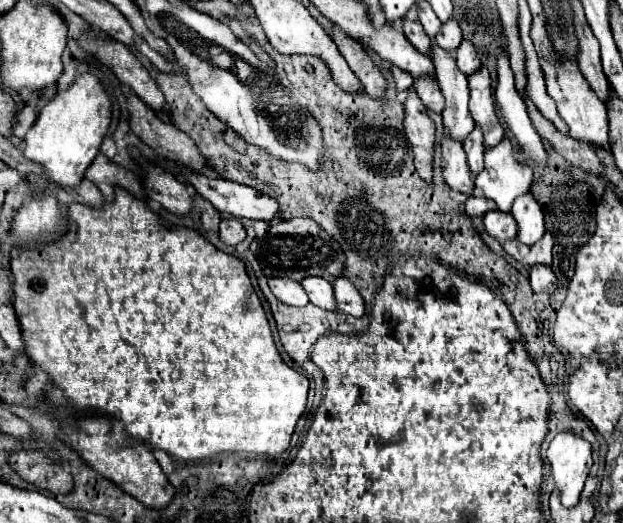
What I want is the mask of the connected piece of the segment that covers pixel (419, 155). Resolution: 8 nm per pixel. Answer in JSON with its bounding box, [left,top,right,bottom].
[405,88,435,180]

